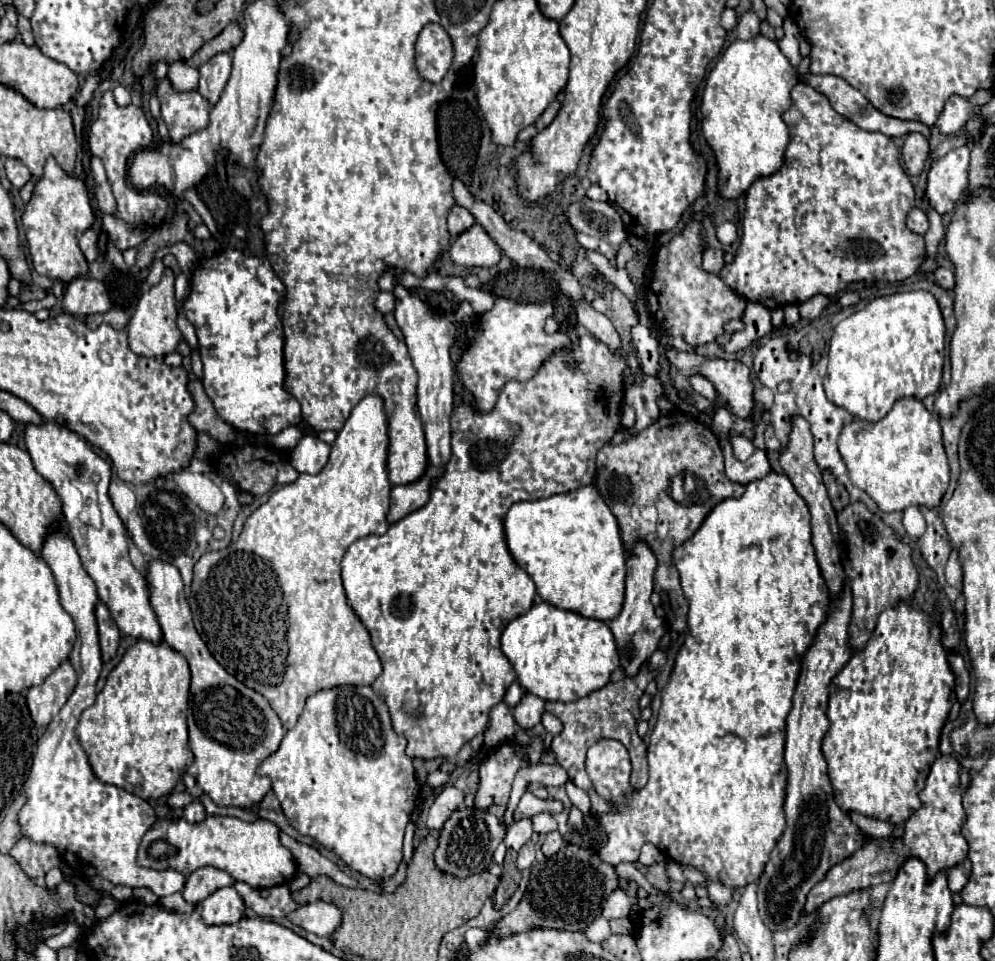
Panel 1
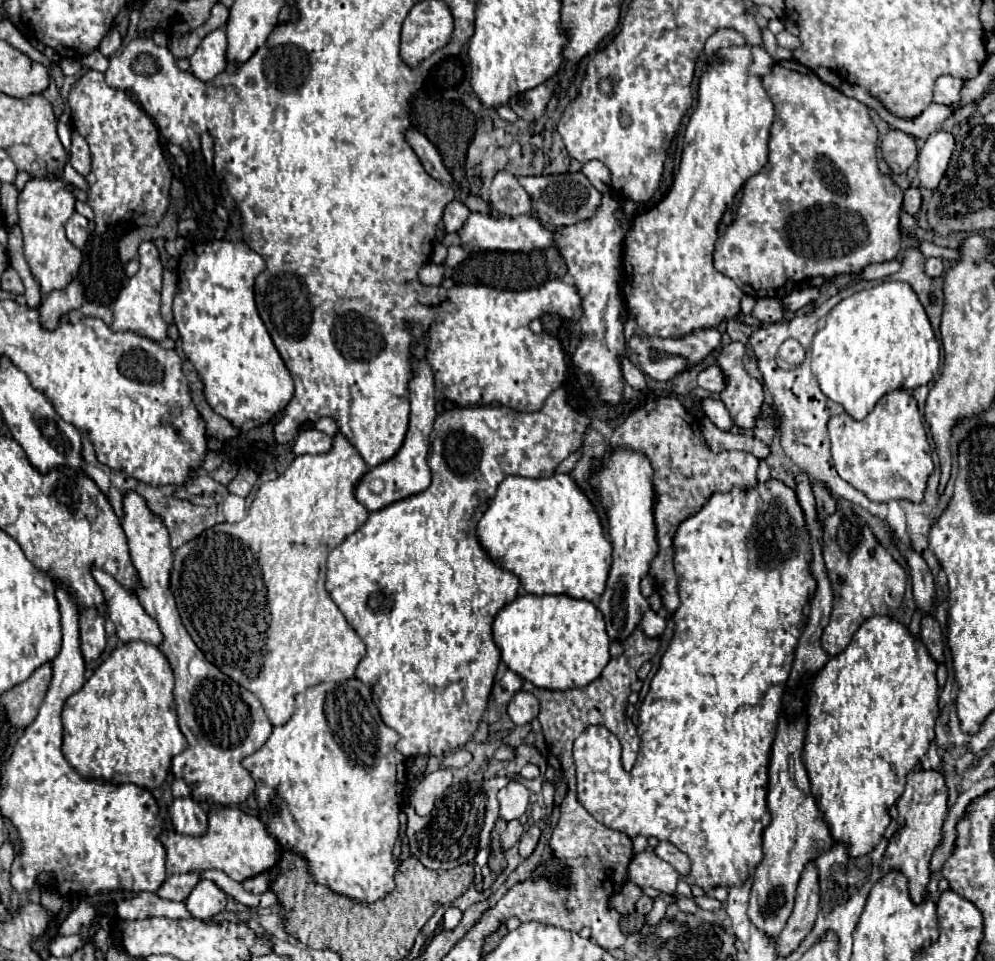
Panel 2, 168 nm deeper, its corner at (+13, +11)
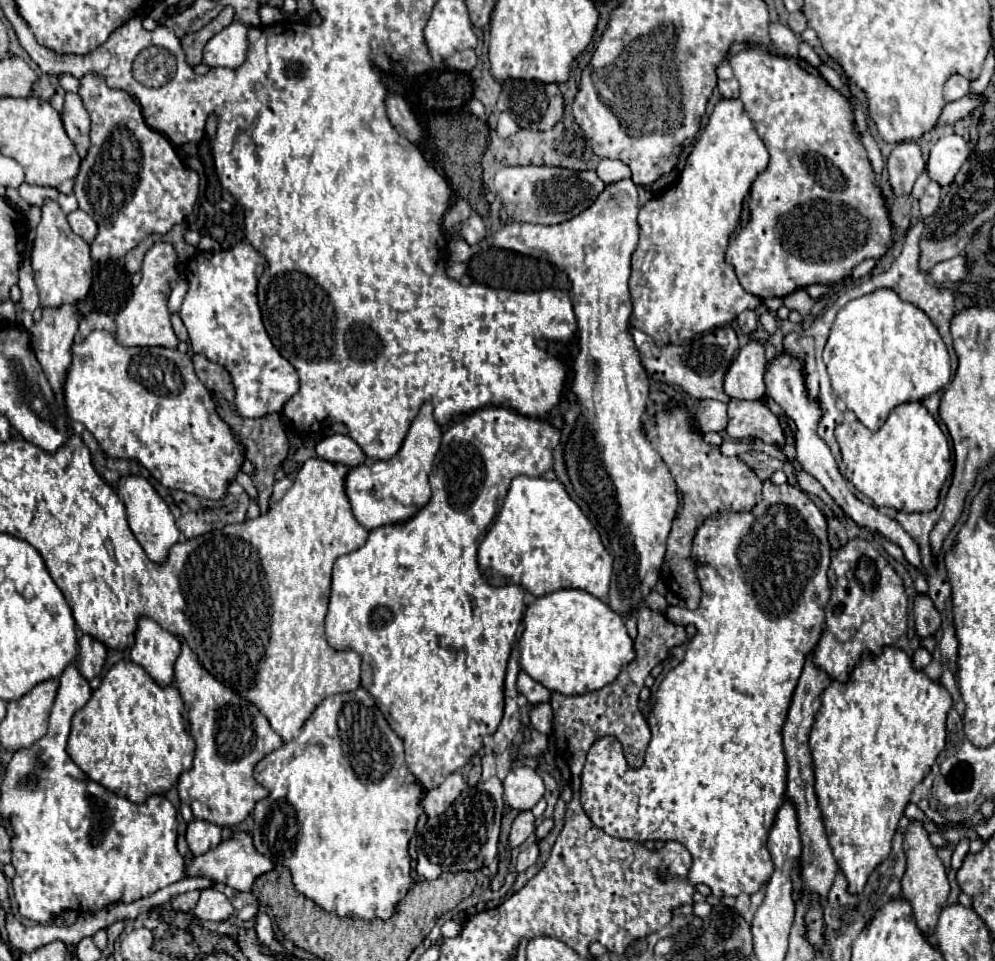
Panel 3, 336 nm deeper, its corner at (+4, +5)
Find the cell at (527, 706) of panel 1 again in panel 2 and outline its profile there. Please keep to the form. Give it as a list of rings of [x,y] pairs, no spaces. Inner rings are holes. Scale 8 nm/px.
[[[518,691],[508,703],[508,715],[516,725],[530,723],[538,715],[538,701],[526,691]]]

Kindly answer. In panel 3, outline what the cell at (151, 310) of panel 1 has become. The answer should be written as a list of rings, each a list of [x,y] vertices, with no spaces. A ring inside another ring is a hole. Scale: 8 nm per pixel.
[[[157,243],[153,245],[145,259],[143,259],[143,269],[141,269],[141,283],[135,287],[131,301],[117,313],[117,343],[123,347],[151,347],[151,345],[159,345],[159,347],[169,347],[175,349],[179,339],[173,333],[171,321],[169,321],[169,311],[167,311],[167,299],[169,293],[173,289],[173,285],[177,283],[177,253],[175,247],[171,243]]]

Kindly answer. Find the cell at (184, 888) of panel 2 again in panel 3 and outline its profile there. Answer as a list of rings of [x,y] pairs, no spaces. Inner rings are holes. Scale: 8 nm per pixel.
[[[187,891],[183,895],[177,895],[171,903],[173,903],[173,909],[183,911],[183,913],[189,913],[189,911],[193,911],[197,899],[199,899],[199,891]]]

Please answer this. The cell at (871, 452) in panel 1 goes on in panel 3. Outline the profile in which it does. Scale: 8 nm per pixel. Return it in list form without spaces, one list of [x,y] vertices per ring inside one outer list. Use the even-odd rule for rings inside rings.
[[[905,403],[891,411],[883,427],[875,431],[867,431],[867,427],[859,421],[851,425],[841,423],[835,429],[837,443],[841,447],[841,457],[845,465],[845,477],[863,493],[867,495],[877,507],[893,507],[903,513],[921,513],[933,511],[939,503],[939,491],[951,473],[951,451],[947,437],[943,435],[937,421],[929,415],[929,411],[921,403]]]

